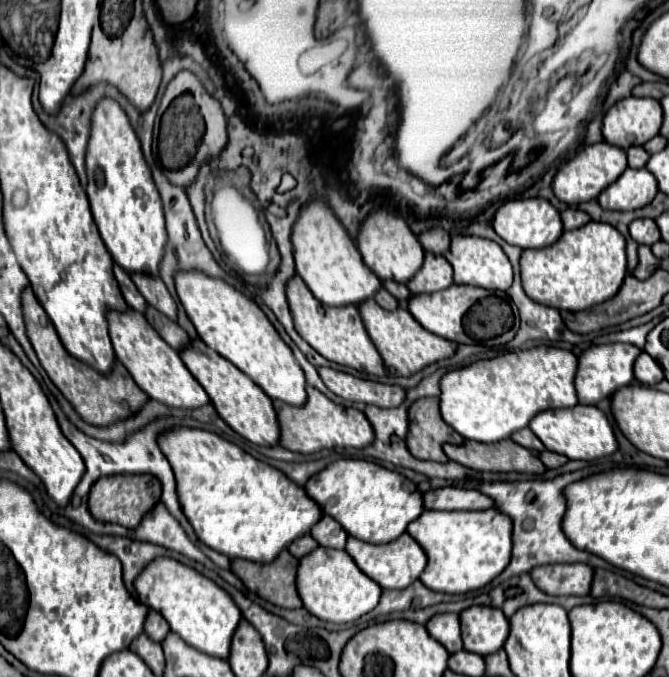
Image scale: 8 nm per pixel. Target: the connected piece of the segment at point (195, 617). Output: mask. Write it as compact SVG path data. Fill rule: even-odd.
M154 558L146 566L146 570L138 574L138 580L134 580L134 588L140 602L148 608L158 610L170 624L170 630L176 632L186 644L210 656L218 656L224 660L228 658L230 638L238 622L242 620L242 614L224 588L174 558Z

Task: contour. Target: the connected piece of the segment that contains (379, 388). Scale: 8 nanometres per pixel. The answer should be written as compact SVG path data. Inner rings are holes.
M324 366L318 368L318 374L320 374L322 382L336 396L350 400L350 402L364 402L364 404L374 404L374 406L382 406L382 408L392 408L392 406L402 404L402 400L404 400L404 390L400 386L362 380L362 378L356 378L342 370L324 368Z

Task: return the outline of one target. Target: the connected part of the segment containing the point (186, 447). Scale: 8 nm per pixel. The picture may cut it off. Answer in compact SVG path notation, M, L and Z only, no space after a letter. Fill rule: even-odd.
M176 426L158 438L158 446L176 474L178 498L194 532L202 542L206 542L206 546L226 554L228 558L254 558L254 562L272 562L282 548L286 548L298 536L308 534L310 526L322 518L320 506L304 492L302 486L294 484L280 470L252 458L240 446L220 438L214 432Z

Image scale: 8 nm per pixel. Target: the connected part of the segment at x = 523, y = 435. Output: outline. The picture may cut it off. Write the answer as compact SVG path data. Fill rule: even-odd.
M524 428L524 430L514 432L510 438L512 438L516 444L520 444L520 446L524 446L524 448L528 448L528 450L536 450L536 452L542 452L542 450L544 450L542 442L534 436L534 432L532 432L530 428Z

